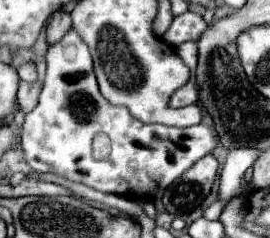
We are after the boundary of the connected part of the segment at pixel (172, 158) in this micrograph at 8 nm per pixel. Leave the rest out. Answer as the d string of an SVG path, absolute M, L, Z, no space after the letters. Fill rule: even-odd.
M70 29L58 45L48 49L46 63L48 69L38 105L26 115L20 133L24 161L28 161L32 171L50 171L68 181L104 193L126 195L128 199L156 201L162 199L166 187L174 179L218 145L218 135L208 125L200 123L186 129L146 125L132 117L126 107L108 103L98 89L88 45L74 29ZM96 133L106 133L112 141L112 151L106 161L96 161L92 157L92 139Z

